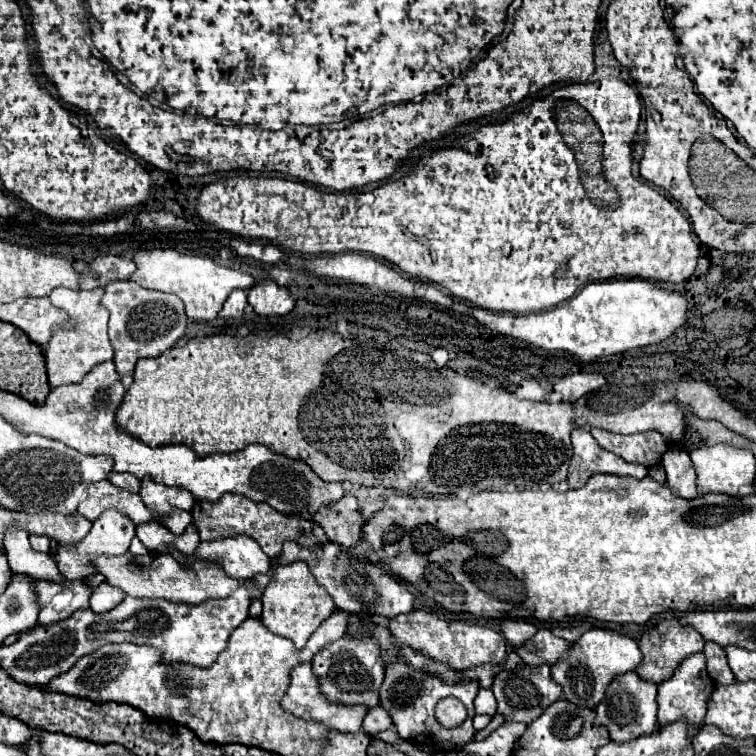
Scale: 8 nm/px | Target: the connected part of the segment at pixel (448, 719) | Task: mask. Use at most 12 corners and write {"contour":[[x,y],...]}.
{"contour":[[443,698],[435,716],[443,726],[459,726],[467,710],[457,698]]}

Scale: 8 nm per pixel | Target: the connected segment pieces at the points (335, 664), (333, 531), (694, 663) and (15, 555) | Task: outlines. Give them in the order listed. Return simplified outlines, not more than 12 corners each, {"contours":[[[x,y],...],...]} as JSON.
{"contours":[[[349,636],[313,658],[319,688],[343,706],[373,708],[385,666],[379,646]],[[343,496],[315,516],[331,542],[361,540],[357,500]],[[703,652],[659,686],[659,726],[683,718],[687,738],[703,726],[717,684]],[[25,530],[7,532],[13,572],[67,584],[55,560],[31,548]]]}

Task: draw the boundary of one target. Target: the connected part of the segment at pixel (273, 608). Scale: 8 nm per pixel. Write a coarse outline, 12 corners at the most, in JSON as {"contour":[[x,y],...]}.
{"contour":[[305,562],[275,566],[261,622],[301,650],[335,612]]}

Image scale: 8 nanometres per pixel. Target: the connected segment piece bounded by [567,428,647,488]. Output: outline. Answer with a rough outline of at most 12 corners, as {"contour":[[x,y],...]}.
{"contour":[[587,428],[571,432],[569,488],[595,474],[645,478],[647,468],[601,448]]}

